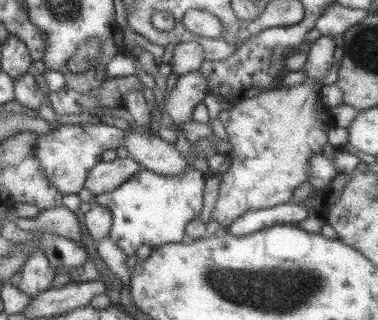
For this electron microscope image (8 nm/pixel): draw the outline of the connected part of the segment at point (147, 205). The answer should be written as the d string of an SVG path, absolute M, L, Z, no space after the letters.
M193 166L182 174L164 175L148 169L140 169L113 191L95 195L96 204L112 213L112 229L109 236L126 257L136 255L142 245L150 247L187 241L186 226L199 217L207 176Z

